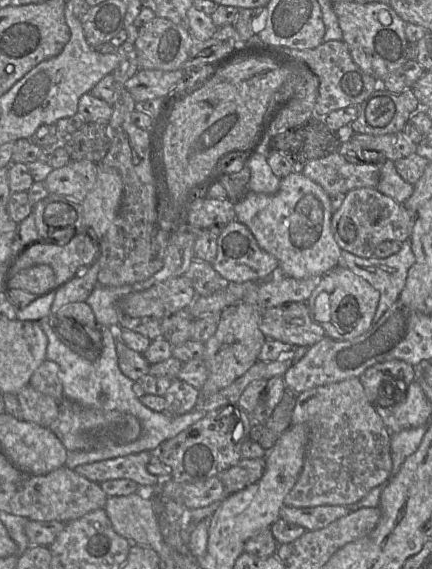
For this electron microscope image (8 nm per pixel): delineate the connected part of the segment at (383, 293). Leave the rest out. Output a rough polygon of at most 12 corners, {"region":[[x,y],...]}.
{"region":[[410,239],[386,258],[342,250],[341,265],[380,293],[372,325],[399,299],[414,262]]}

